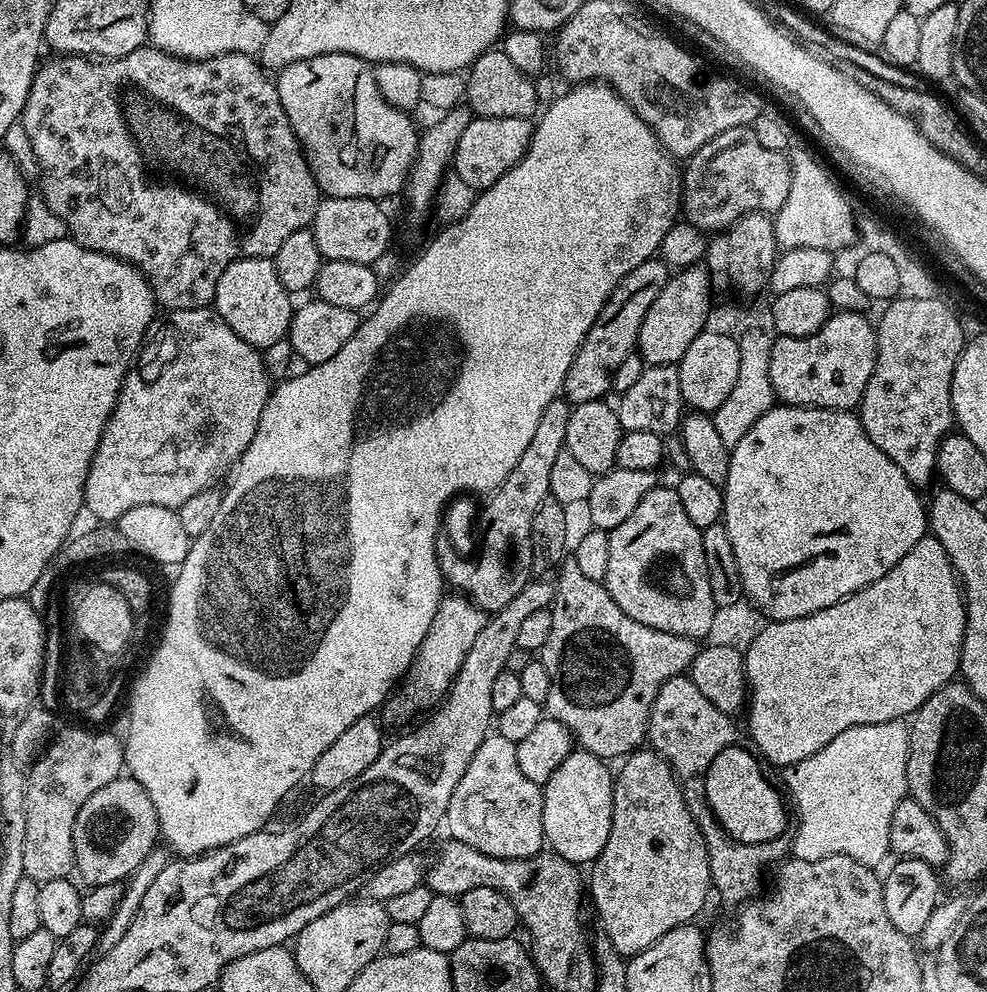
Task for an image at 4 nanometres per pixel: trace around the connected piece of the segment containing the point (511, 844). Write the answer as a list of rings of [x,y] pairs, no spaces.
[[[489,734],[482,746],[474,750],[474,758],[470,758],[470,766],[466,766],[466,774],[462,774],[462,782],[458,782],[450,798],[447,835],[494,858],[530,858],[546,844],[542,826],[543,797],[543,787],[522,774],[516,744],[510,738]]]

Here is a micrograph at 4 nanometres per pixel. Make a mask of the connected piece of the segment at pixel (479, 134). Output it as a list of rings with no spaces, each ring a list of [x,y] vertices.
[[[476,116],[466,126],[466,130],[462,130],[462,138],[458,138],[458,146],[451,163],[454,175],[462,178],[466,186],[477,190],[494,186],[494,182],[498,182],[502,174],[509,172],[527,154],[533,127],[533,121],[529,118]]]

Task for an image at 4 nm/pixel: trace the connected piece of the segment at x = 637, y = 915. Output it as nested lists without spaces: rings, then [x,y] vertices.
[[[637,750],[631,753],[621,764],[624,765],[621,766],[620,772],[618,768],[618,771],[615,773],[612,786],[612,825],[610,826],[610,838],[606,838],[606,846],[602,846],[602,854],[598,854],[598,858],[593,860],[590,865],[590,871],[592,871],[590,900],[592,896],[592,904],[596,907],[597,914],[600,915],[601,926],[604,927],[601,928],[603,935],[610,938],[614,950],[618,950],[620,956],[631,958],[637,956],[642,950],[646,950],[654,942],[658,942],[658,938],[662,938],[662,934],[666,934],[683,924],[693,923],[697,919],[695,916],[703,910],[704,903],[708,900],[708,892],[710,896],[712,879],[710,878],[710,862],[708,861],[708,851],[706,850],[704,835],[698,830],[698,826],[686,806],[684,791],[681,790],[680,782],[676,779],[670,765],[657,752],[651,750]]]

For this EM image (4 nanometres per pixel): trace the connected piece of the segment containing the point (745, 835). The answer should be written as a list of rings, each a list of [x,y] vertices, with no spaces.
[[[741,746],[723,748],[703,773],[704,797],[725,835],[740,844],[762,845],[784,834],[786,810],[781,796],[762,772],[759,759]]]

